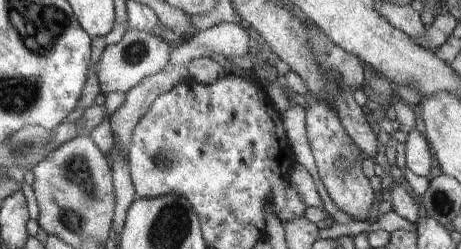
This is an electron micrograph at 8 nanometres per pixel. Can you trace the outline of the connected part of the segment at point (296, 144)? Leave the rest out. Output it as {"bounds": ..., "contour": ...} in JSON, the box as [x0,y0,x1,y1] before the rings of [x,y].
{"bounds":[279,105,332,204],"contour":[[[291,105],[288,110],[282,112],[279,116],[282,118],[282,124],[287,136],[287,142],[292,154],[294,154],[295,162],[304,166],[314,183],[316,189],[322,198],[324,204],[332,204],[332,198],[328,194],[328,190],[322,186],[322,180],[319,178],[319,173],[311,152],[310,144],[306,134],[306,112],[304,107],[299,105]]]}

